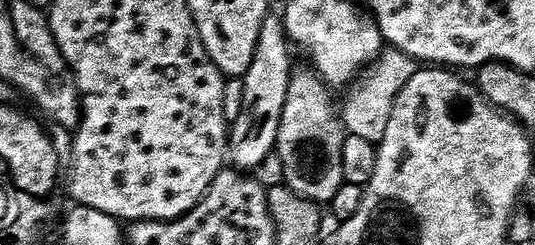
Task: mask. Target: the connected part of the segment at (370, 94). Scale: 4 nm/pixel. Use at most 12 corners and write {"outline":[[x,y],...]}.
{"outline":[[381,50],[347,88],[347,134],[379,144],[417,60]]}

